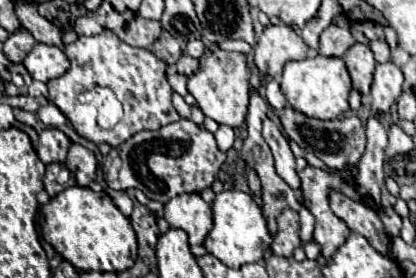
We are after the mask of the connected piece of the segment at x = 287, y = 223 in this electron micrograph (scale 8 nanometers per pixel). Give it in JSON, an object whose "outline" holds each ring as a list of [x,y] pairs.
{"outline":[[[286,209],[278,215],[278,231],[274,235],[272,253],[282,255],[282,257],[292,257],[292,251],[300,245],[302,241],[300,241],[298,213],[292,209]]]}

